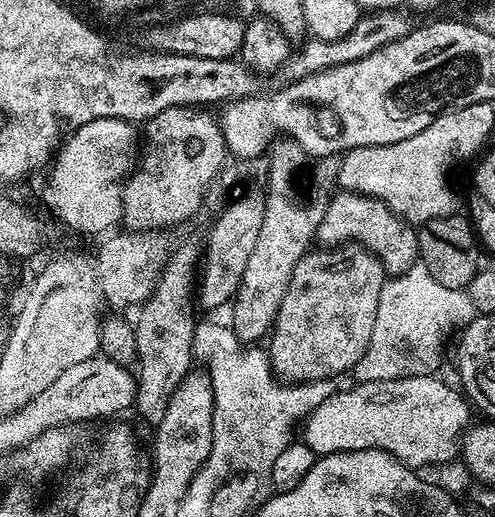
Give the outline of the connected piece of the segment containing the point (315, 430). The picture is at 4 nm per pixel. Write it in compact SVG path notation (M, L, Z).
M433 374L411 375L409 378L358 382L351 385L350 390L338 389L330 398L323 400L323 404L316 406L305 419L303 443L318 456L382 450L410 468L422 468L425 465L440 467L454 461L461 449L461 439L471 425L471 406L456 385L448 386L437 378L439 377Z

